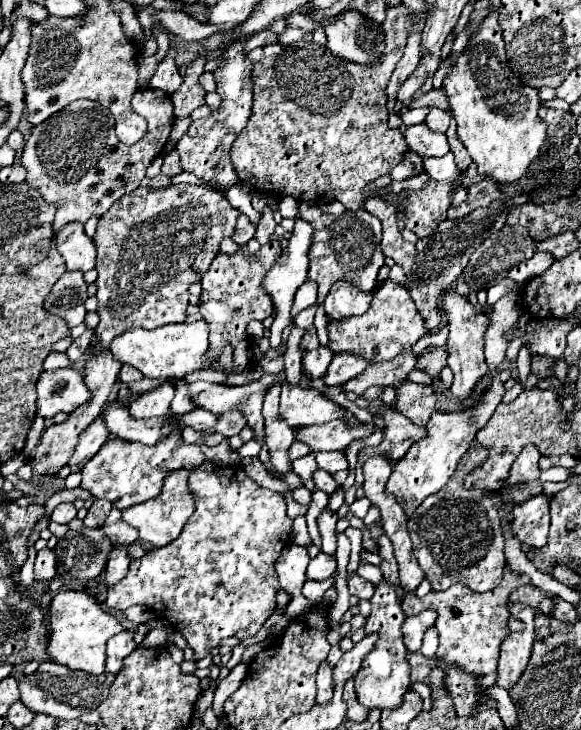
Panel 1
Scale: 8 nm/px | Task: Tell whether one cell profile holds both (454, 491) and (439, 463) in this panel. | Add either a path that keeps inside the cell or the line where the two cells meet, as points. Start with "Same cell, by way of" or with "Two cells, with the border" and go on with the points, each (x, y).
Two cells, with the border (408, 517), (415, 513), (415, 510), (423, 503), (423, 500), (435, 495), (443, 486), (447, 485), (451, 476), (455, 473), (459, 460), (474, 445)

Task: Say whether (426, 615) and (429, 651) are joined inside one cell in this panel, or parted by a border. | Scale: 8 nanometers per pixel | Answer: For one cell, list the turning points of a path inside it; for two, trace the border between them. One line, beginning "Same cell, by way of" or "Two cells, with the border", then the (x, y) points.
Two cells, with the border (420, 651), (425, 632), (427, 632), (428, 629), (431, 629), (434, 625), (436, 625)

